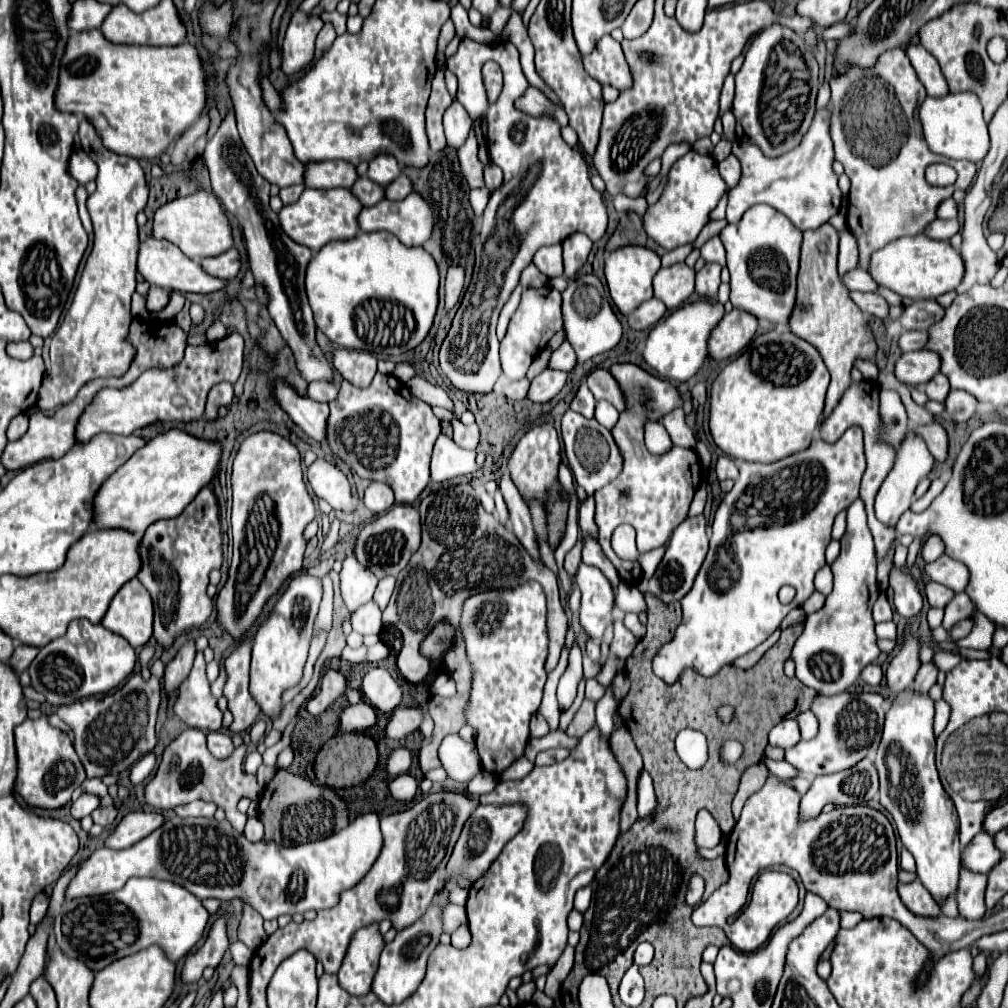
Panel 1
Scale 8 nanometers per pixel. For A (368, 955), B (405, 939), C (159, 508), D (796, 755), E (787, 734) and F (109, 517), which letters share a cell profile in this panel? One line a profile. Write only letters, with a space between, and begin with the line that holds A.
A
B
C F
D
E

